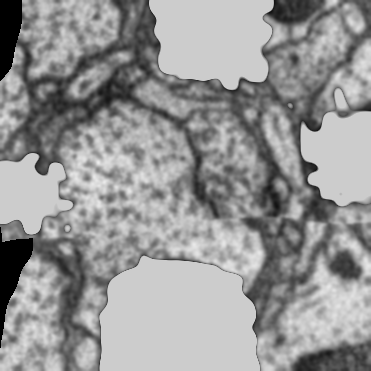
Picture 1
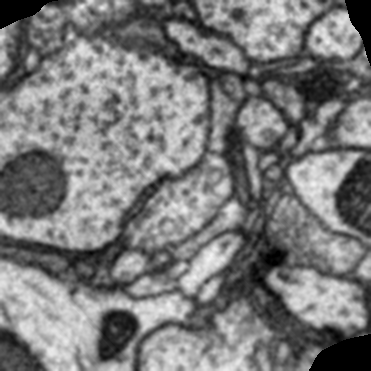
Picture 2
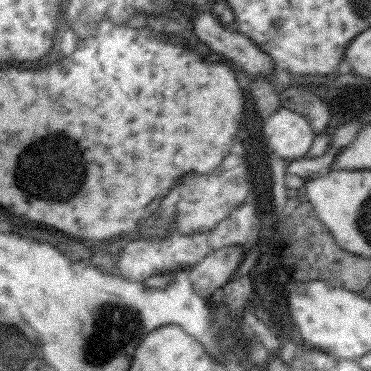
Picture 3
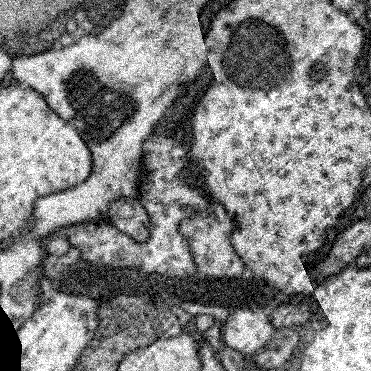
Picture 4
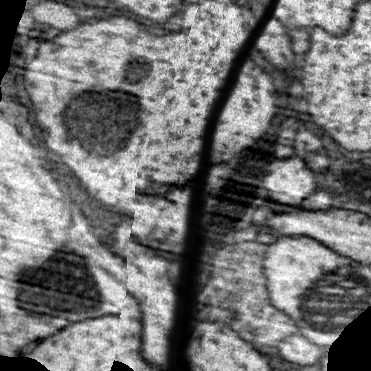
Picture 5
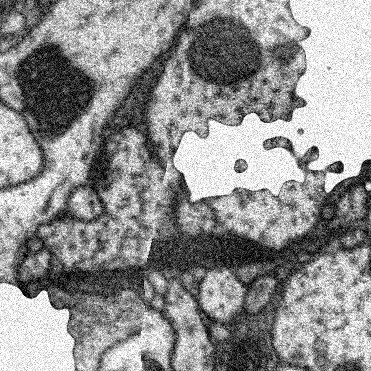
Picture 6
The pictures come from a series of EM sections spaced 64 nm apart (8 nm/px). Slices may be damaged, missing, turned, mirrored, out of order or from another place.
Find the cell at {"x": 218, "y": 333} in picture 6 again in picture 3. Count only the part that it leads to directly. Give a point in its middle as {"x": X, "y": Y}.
{"x": 321, "y": 144}

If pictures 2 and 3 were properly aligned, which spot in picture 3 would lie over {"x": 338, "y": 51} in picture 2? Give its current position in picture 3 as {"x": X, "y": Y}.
{"x": 370, "y": 69}

